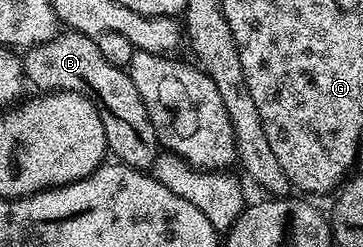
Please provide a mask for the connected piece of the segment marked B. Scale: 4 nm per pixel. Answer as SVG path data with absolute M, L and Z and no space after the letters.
M73 31L59 32L48 43L34 45L20 57L22 71L27 82L35 85L42 93L79 93L96 107L100 123L104 123L106 147L119 162L134 169L149 170L160 154L158 136L148 119L144 99L136 91L126 69L116 67L100 55L100 47L93 37Z

